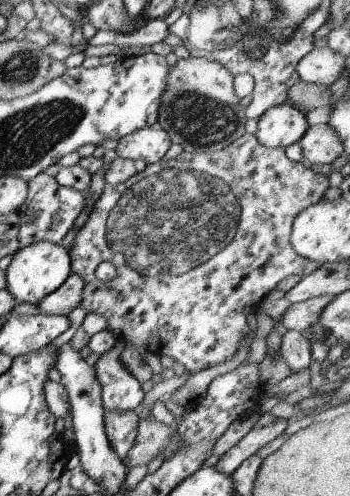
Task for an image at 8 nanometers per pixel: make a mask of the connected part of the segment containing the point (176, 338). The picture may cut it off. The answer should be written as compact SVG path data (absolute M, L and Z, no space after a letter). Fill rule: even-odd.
M247 133L222 149L204 150L195 154L182 151L174 159L163 157L156 163L146 164L142 171L136 172L132 177L115 186L104 184L102 193L96 199L92 210L89 211L86 221L77 231L70 247L66 249L70 258L71 273L80 275L84 281L80 306L86 312L97 311L106 319L105 329L112 335L116 335L118 345L122 341L128 341L154 355L170 356L192 374L220 365L236 355L240 341L251 332L246 325L246 315L258 311L260 301L263 301L267 293L276 287L276 283L290 275L308 275L318 266L316 262L298 255L292 249L289 235L292 221L296 215L310 204L320 201L324 191L328 189L328 185L326 175L313 172L300 161L294 162L286 158L284 148L272 149L260 145L253 135ZM99 263L111 263L116 268L116 275L106 283L98 281L93 274Z

